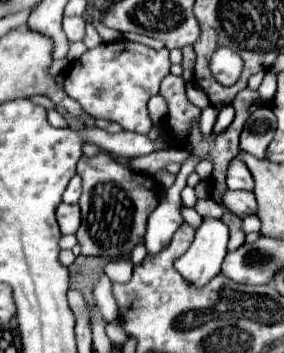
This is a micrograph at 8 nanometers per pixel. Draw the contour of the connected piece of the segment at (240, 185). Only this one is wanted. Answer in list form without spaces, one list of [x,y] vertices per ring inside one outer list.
[[[240,158],[232,160],[232,164],[228,168],[226,184],[228,184],[230,190],[248,190],[250,192],[254,188],[254,178]]]

